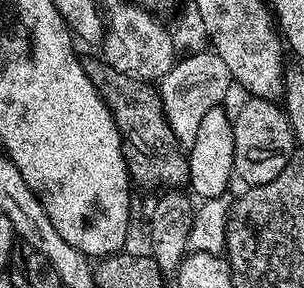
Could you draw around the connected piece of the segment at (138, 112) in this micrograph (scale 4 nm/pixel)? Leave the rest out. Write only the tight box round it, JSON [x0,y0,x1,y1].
[84,57,190,188]

